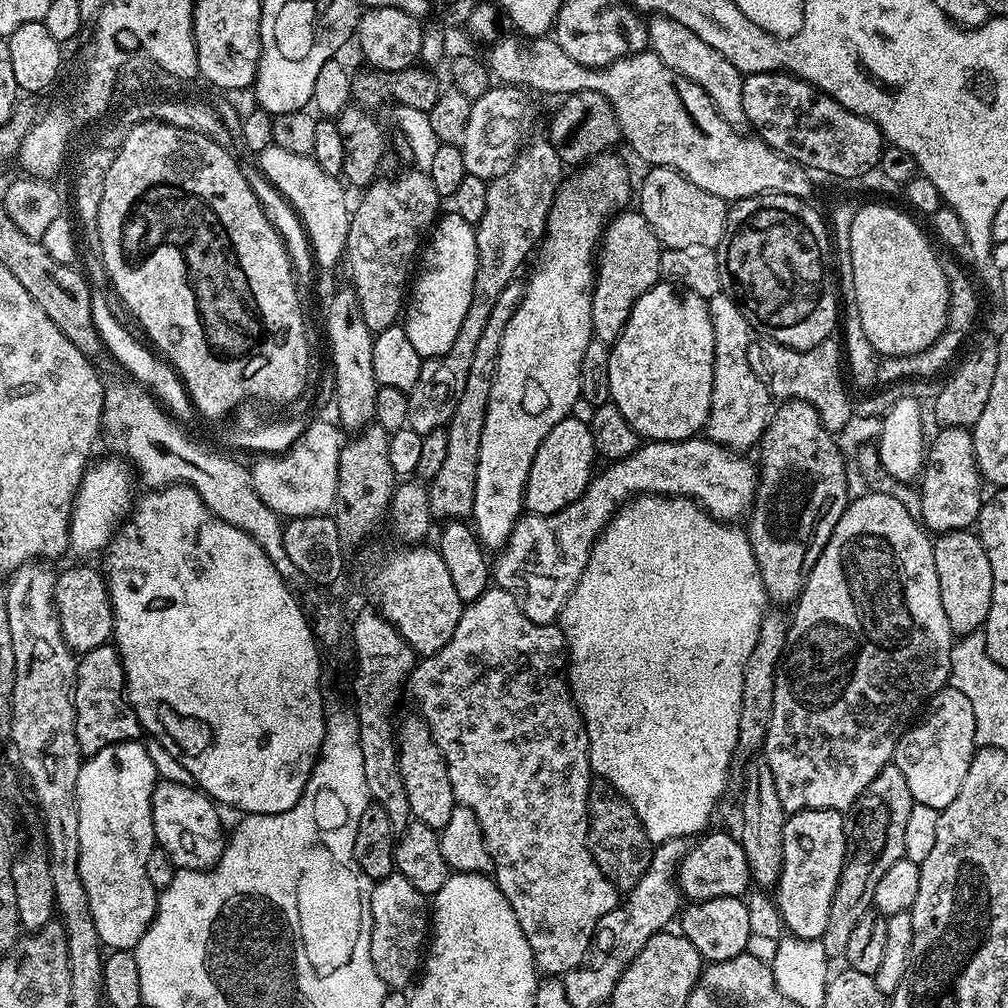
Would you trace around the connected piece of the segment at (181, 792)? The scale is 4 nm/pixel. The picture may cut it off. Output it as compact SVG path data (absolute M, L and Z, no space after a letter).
M161 779L152 794L153 832L159 847L166 849L177 869L210 868L217 864L226 843L220 825L221 809L195 786Z

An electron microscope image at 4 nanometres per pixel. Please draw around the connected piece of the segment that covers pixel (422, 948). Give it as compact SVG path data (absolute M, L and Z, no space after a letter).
M393 874L373 883L370 914L370 958L374 962L374 970L378 970L378 978L382 978L389 989L407 989L421 971L426 956L426 941L430 936L429 901L421 892L414 890L406 878Z

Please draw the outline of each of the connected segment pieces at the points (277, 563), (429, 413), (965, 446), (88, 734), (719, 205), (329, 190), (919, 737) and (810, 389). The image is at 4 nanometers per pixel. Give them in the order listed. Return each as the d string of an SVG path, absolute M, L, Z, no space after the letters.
M120 384L107 385L104 389L103 412L100 419L101 441L108 448L108 452L128 459L142 474L144 482L149 489L155 490L165 488L171 484L188 484L202 498L204 504L216 516L222 518L231 525L238 526L242 531L250 534L256 542L263 548L263 552L270 558L272 565L278 570L278 574L290 586L299 585L303 581L303 576L299 571L296 576L288 576L284 568L291 564L290 558L286 554L284 542L284 530L281 517L276 512L266 506L256 488L252 484L251 469L218 452L214 452L200 443L192 440L181 428L175 419L172 419L159 403L154 402L153 397L143 394L141 391L134 392L132 389Z
M541 142L526 148L517 155L512 168L488 181L486 214L482 214L482 218L474 225L474 290L470 298L470 310L466 318L462 318L462 326L458 326L458 338L454 338L454 346L450 346L450 350L446 350L441 356L427 357L421 363L418 382L414 382L408 392L408 427L413 428L419 436L430 434L430 430L448 427L454 406L458 406L458 398L462 398L466 377L470 375L470 365L474 359L474 349L490 318L490 310L494 310L494 302L498 302L502 290L506 290L506 286L519 277L516 275L519 274L520 267L543 241L548 226L548 211L565 179L566 168L549 143Z
M940 428L937 433L927 445L924 467L918 477L919 519L932 534L962 532L979 521L982 503L982 477L976 465L972 433L967 428Z
M109 642L83 653L76 665L76 688L72 692L76 707L76 737L85 757L98 754L100 750L115 743L128 740L139 741L142 736L140 719L128 703L124 683L124 667L120 651Z
M673 168L647 169L644 181L640 184L640 204L638 211L644 215L646 222L650 222L650 230L661 242L664 248L681 248L682 246L706 246L719 249L722 242L722 234L726 230L729 205L722 198L710 194L710 190L702 190L702 186L694 186L681 172L675 172Z
M275 146L259 152L258 167L300 217L308 235L315 267L322 270L334 267L339 260L341 263L348 246L350 219L350 200L348 204L344 197L345 185L337 177L326 174L326 170L322 170L322 166L318 166L311 156L290 154Z
M945 686L932 697L923 716L921 724L913 723L900 736L894 763L898 770L902 770L906 786L910 786L913 801L939 810L950 806L950 802L958 798L958 789L966 778L966 770L970 770L972 756L978 747L974 706L970 706L962 690Z
M760 338L753 343L748 357L752 368L762 369L768 390L777 401L804 400L812 404L824 429L833 434L840 434L848 423L853 423L853 401L848 398L848 392L844 389L844 380L840 377L842 344L839 339L829 338L818 342L818 346L810 350L799 352L781 344L773 344L767 338Z

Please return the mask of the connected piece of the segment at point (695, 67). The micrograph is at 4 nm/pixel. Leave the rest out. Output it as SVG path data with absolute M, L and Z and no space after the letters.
M653 15L647 21L647 29L651 51L656 52L658 58L662 58L662 62L666 62L666 66L670 66L670 70L674 70L678 74L690 78L690 82L702 86L702 90L712 99L718 114L722 114L722 118L726 118L726 122L730 122L733 126L745 123L742 110L744 76L735 66L726 62L726 58L722 58L722 54L718 54L718 50L714 50L714 46L706 46L706 42L702 42L702 38L698 38L698 34L694 34L694 30L686 30L686 26L682 26L682 22L674 22L665 16Z

